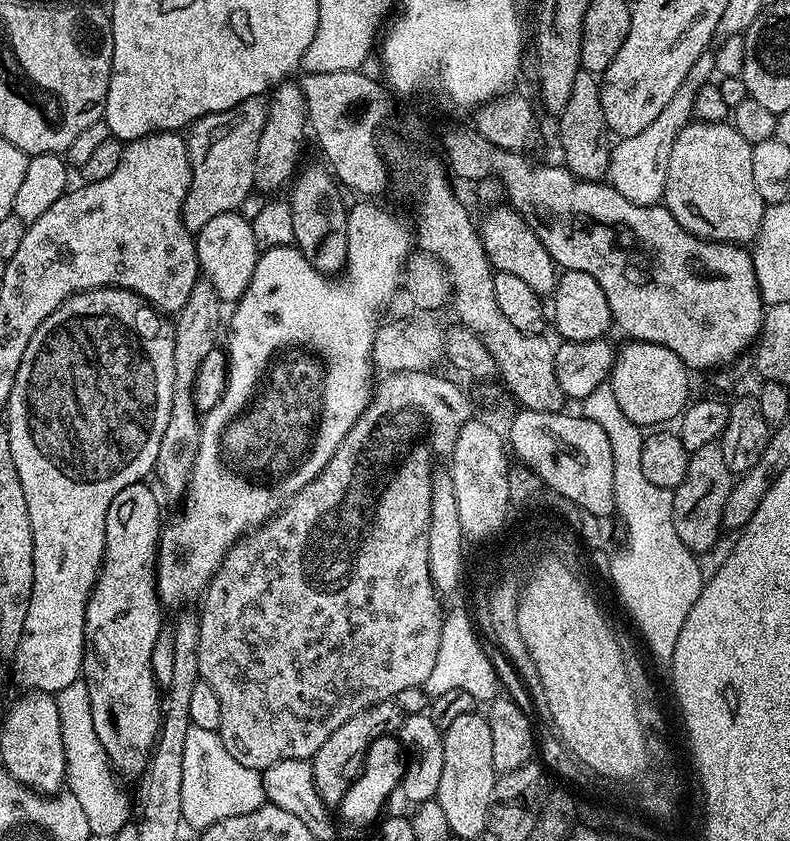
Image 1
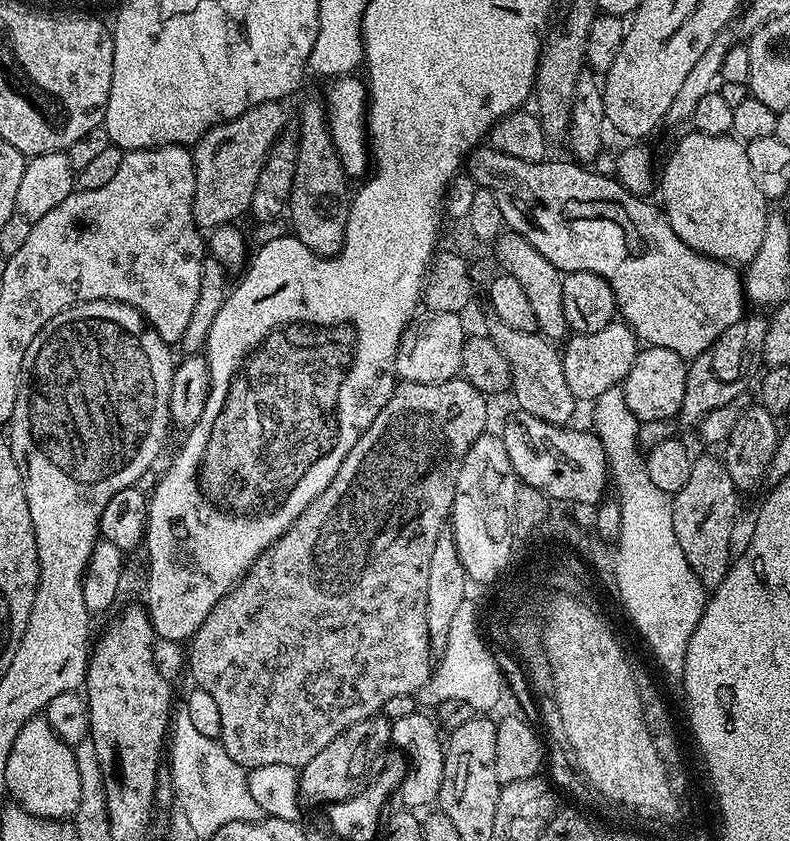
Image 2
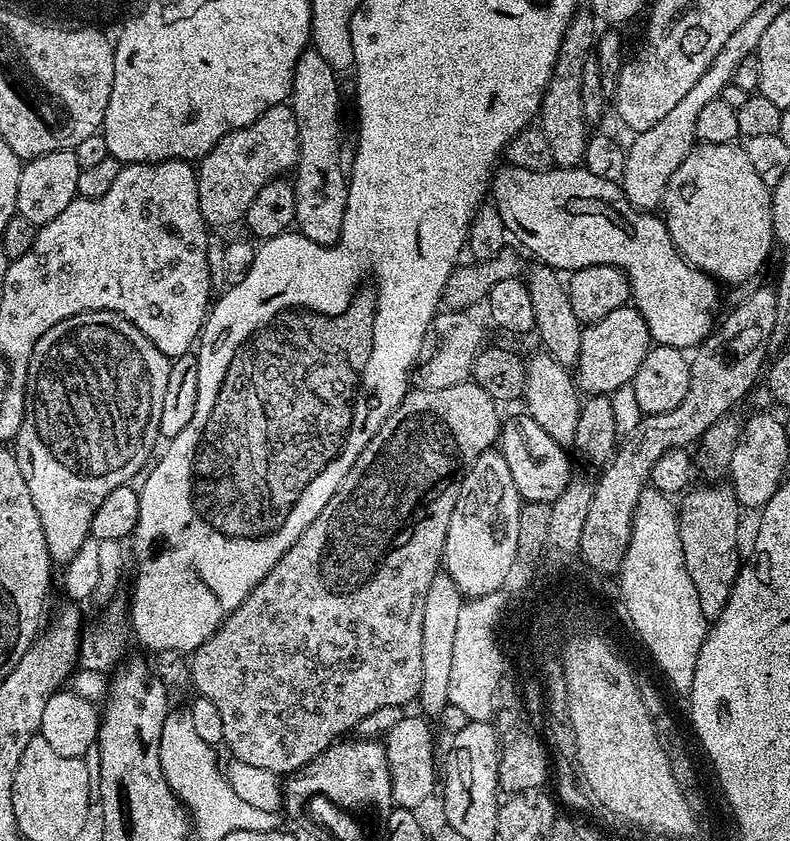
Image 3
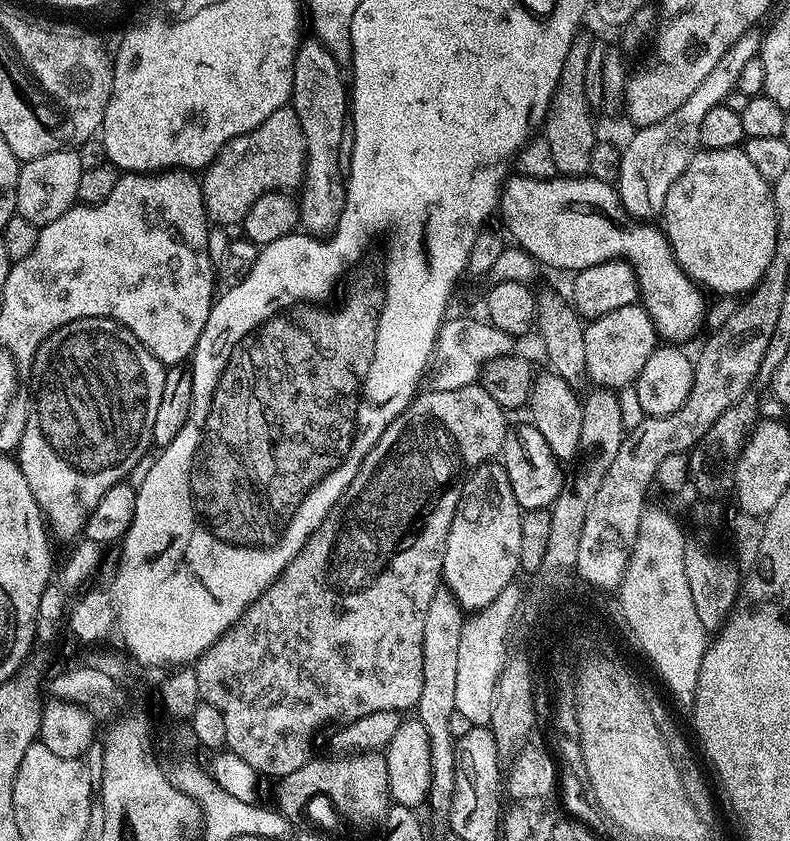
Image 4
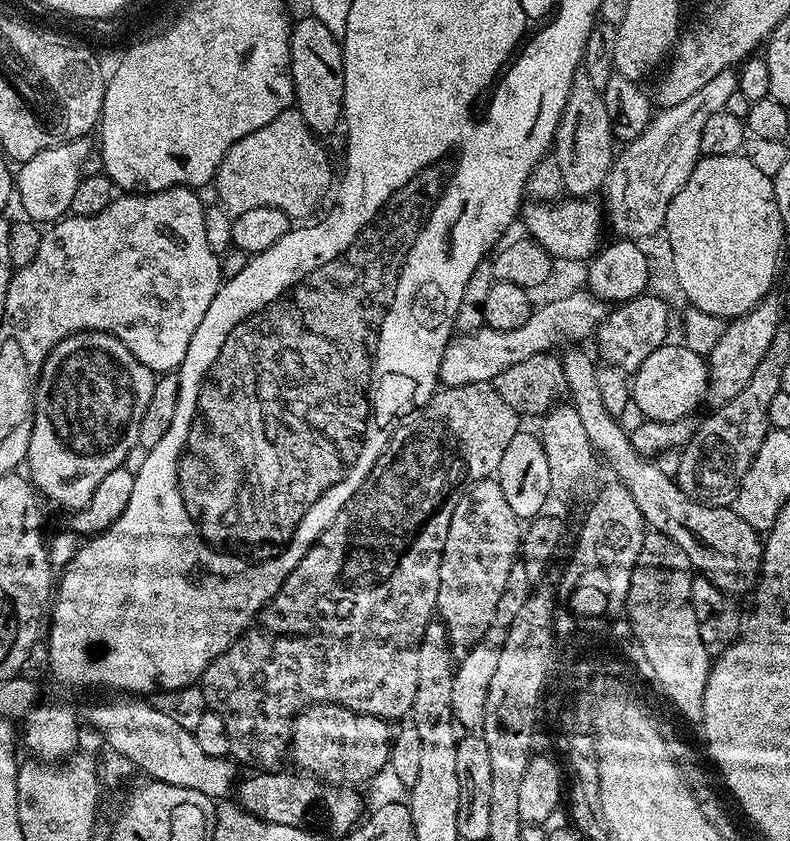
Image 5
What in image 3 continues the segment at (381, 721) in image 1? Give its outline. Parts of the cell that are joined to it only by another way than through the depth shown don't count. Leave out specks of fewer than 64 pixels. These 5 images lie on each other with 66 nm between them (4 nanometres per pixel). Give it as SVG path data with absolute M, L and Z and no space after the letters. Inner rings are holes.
M352 738L337 739L335 744L328 747L325 752L318 754L306 766L291 773L283 781L283 811L296 816L299 812L305 811L307 802L314 795L325 795L333 804L340 808L349 810L359 810L367 804L392 804L392 779L390 778L390 766L388 765L388 755L384 749L384 740L380 738Z

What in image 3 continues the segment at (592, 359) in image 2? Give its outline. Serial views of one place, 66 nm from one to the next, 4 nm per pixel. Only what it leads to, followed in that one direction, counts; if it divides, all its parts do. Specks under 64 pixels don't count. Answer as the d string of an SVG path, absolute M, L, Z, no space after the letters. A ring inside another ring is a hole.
M625 306L606 314L598 322L581 327L574 379L579 391L593 396L611 394L618 386L631 384L654 341L642 314L635 306Z

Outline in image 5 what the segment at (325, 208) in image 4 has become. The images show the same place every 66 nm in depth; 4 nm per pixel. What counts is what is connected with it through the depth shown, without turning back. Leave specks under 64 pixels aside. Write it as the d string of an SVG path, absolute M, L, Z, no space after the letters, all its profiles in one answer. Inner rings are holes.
M305 14L300 21L293 23L290 28L290 68L292 70L292 94L294 107L302 114L306 126L316 133L317 137L324 138L327 132L332 132L342 120L342 109L344 106L344 49L341 41L318 18L311 14Z

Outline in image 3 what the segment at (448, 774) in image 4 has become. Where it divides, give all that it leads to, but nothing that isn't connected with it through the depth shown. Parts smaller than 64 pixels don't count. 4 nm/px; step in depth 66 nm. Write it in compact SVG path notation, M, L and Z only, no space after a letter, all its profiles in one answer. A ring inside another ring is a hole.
M443 570L437 572L434 582L430 582L430 590L426 590L426 606L422 609L422 686L418 705L420 704L421 713L432 718L439 717L443 708L449 704L456 623L465 599L464 593L458 590L454 578L450 578L450 574Z

